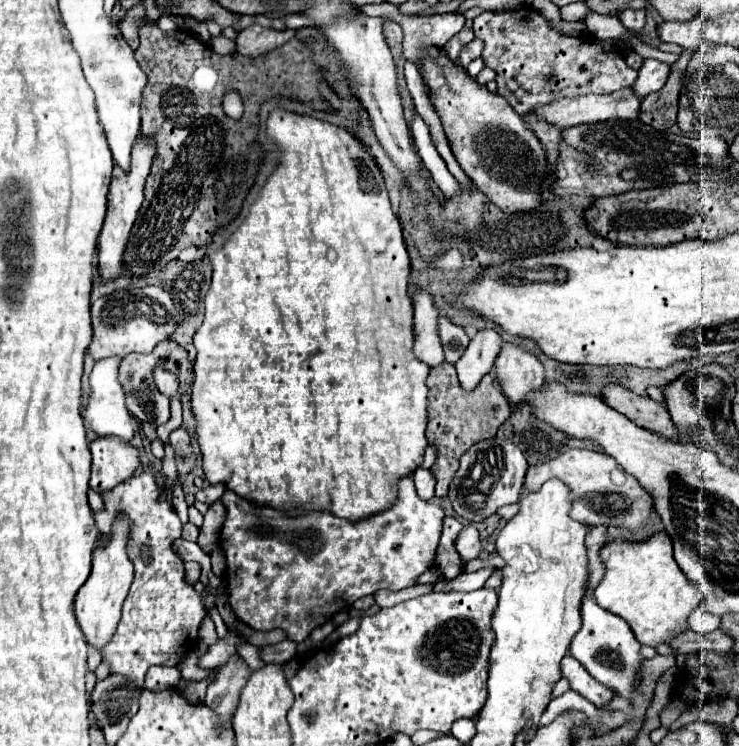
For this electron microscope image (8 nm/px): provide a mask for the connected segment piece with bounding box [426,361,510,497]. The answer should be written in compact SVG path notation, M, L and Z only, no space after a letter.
M442 363L434 367L428 375L428 387L430 387L430 403L428 403L428 427L426 437L428 443L436 447L436 463L430 467L432 475L436 477L436 497L446 497L450 477L454 477L458 469L458 459L466 449L470 449L474 443L494 437L498 427L510 417L510 405L498 389L492 385L492 377L484 377L478 389L464 391L458 377L456 367L452 363Z

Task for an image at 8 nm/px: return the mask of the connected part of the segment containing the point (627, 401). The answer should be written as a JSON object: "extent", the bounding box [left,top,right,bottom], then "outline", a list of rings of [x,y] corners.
{"extent":[600,383,678,439],"outline":[[[610,383],[602,387],[600,399],[612,409],[626,415],[638,427],[654,431],[666,439],[678,439],[678,433],[674,433],[674,423],[670,421],[668,409],[652,401],[650,397],[640,397],[618,383]]]}

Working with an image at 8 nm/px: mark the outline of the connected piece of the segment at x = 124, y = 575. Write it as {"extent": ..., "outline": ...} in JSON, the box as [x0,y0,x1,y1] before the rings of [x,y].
{"extent":[74,513,134,649],"outline":[[[118,513],[112,521],[110,533],[106,535],[106,541],[96,543],[96,549],[92,553],[92,573],[76,595],[74,603],[76,619],[82,627],[86,641],[96,649],[102,649],[106,645],[106,639],[110,639],[116,633],[120,621],[120,609],[134,579],[134,565],[126,553],[128,539],[130,539],[130,519],[124,513]]]}

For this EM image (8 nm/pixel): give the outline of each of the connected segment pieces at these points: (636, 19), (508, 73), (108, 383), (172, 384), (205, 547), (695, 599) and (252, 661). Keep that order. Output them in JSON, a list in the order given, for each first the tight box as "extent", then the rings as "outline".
[{"extent":[619,9,646,33],"outline":[[[628,9],[619,15],[619,19],[624,27],[630,29],[632,33],[640,33],[644,29],[644,23],[646,23],[644,9],[640,9],[640,11]]]},{"extent":[474,9,636,115],"outline":[[[534,9],[518,11],[484,11],[474,19],[474,35],[484,41],[482,59],[486,67],[496,71],[498,95],[504,97],[520,115],[552,103],[562,97],[578,97],[586,93],[614,93],[632,87],[636,71],[624,63],[616,51],[602,49],[592,37],[568,37],[554,31],[548,21]]]},{"extent":[82,357,134,443],"outline":[[[118,357],[96,361],[90,373],[90,395],[86,407],[82,407],[82,417],[98,437],[118,437],[124,443],[130,443],[134,437],[134,425],[132,415],[124,401],[124,389],[118,381],[118,363],[120,363]]]},{"extent":[156,369,180,399],"outline":[[[156,369],[156,385],[158,385],[158,391],[162,395],[166,395],[168,399],[180,397],[178,381],[176,381],[176,377],[172,373],[166,373],[164,369]]]},{"extent":[197,501,224,556],"outline":[[[214,501],[208,507],[208,513],[204,515],[203,525],[200,527],[200,535],[197,541],[198,545],[209,556],[220,538],[222,521],[224,521],[224,505],[220,501]]]},{"extent":[592,533,702,645],"outline":[[[656,533],[644,543],[612,541],[600,549],[604,577],[592,591],[594,601],[628,621],[642,645],[668,645],[670,639],[688,631],[688,617],[700,607],[702,595],[672,557],[672,541],[666,533]]]},{"extent":[238,643,265,671],"outline":[[[245,643],[238,647],[238,654],[246,661],[250,670],[255,671],[256,669],[260,669],[265,664],[259,657],[259,650],[256,649],[258,647]]]}]

